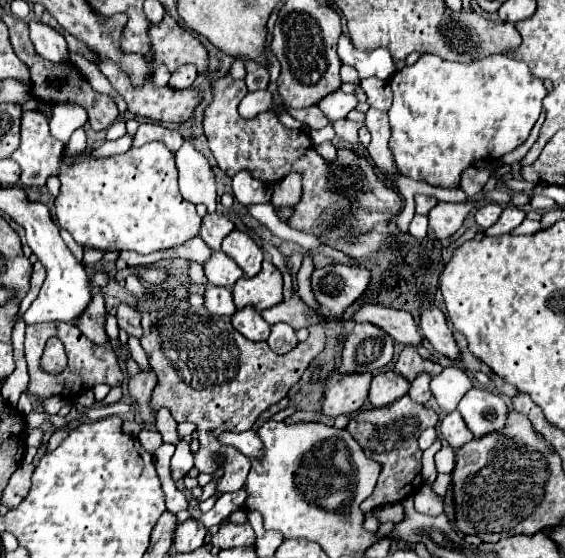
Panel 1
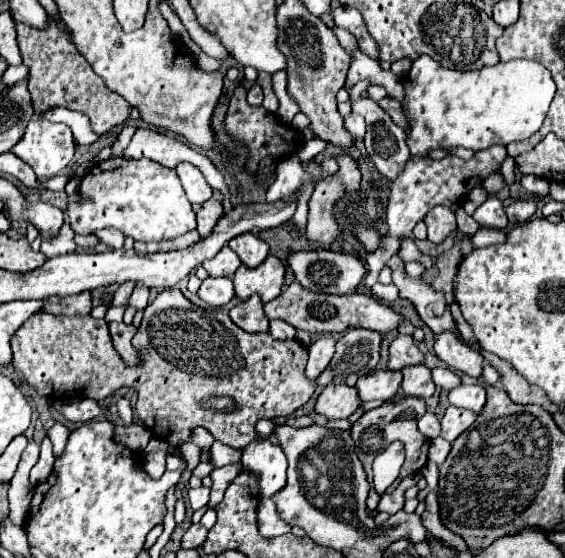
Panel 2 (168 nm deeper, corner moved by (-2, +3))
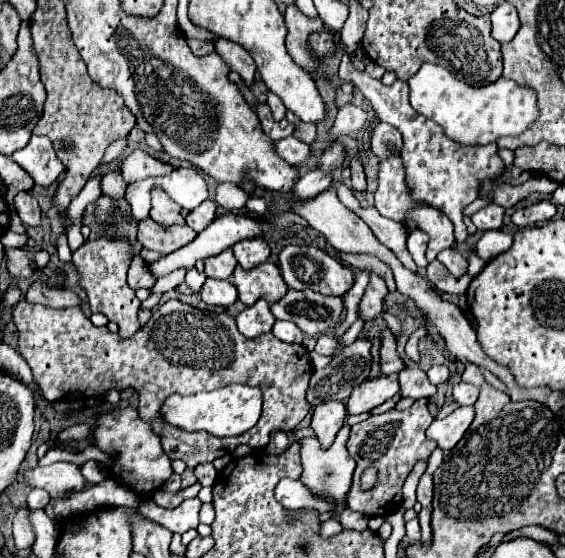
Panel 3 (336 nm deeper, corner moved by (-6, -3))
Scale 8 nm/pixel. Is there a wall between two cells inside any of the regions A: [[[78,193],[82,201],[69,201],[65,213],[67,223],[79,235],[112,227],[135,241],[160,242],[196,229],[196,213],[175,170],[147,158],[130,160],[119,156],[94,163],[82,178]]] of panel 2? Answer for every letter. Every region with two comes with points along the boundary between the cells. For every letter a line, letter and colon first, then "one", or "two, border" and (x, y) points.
A: one

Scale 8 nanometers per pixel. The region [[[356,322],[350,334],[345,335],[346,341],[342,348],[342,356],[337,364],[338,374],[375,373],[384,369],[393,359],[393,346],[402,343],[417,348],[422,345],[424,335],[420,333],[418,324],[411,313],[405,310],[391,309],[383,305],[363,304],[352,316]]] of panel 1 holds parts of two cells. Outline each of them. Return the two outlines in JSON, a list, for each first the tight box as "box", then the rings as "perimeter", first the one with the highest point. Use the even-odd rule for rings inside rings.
[{"box":[352,304,424,348],"perimeter":[[[363,304],[352,316],[356,323],[368,322],[390,335],[396,343],[417,348],[422,345],[424,335],[411,313],[405,310],[391,309],[383,305]]]},{"box":[337,323,394,375],"perimeter":[[[356,323],[345,338],[337,364],[340,375],[383,371],[393,359],[394,339],[372,323]]]}]

